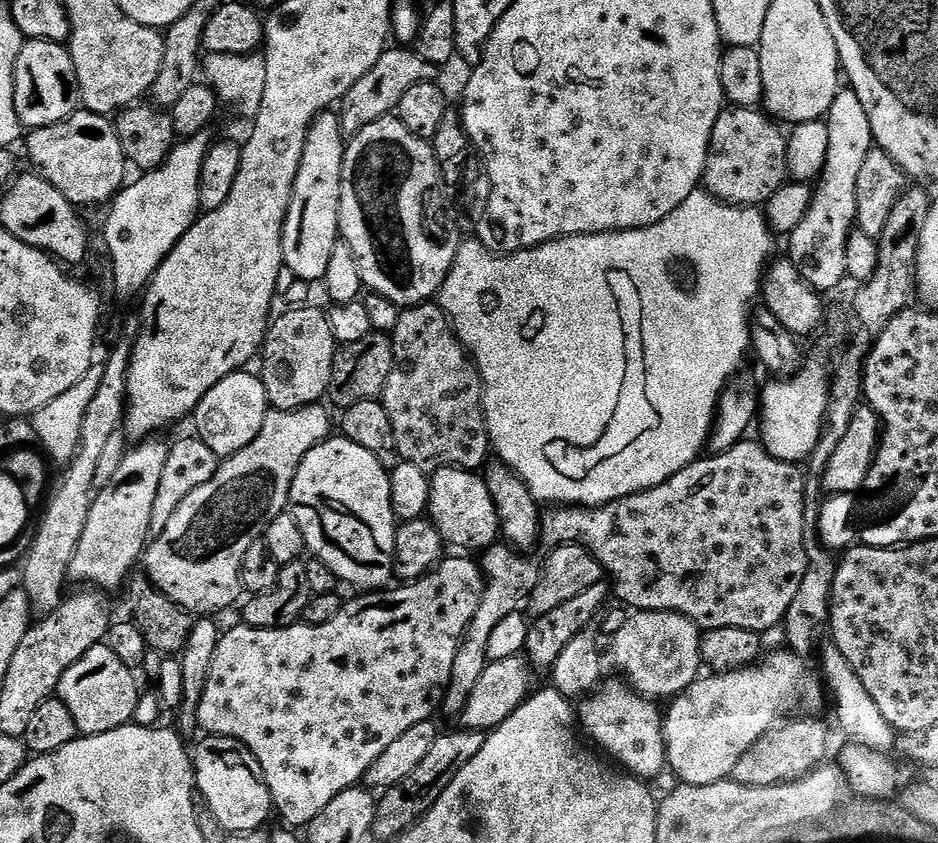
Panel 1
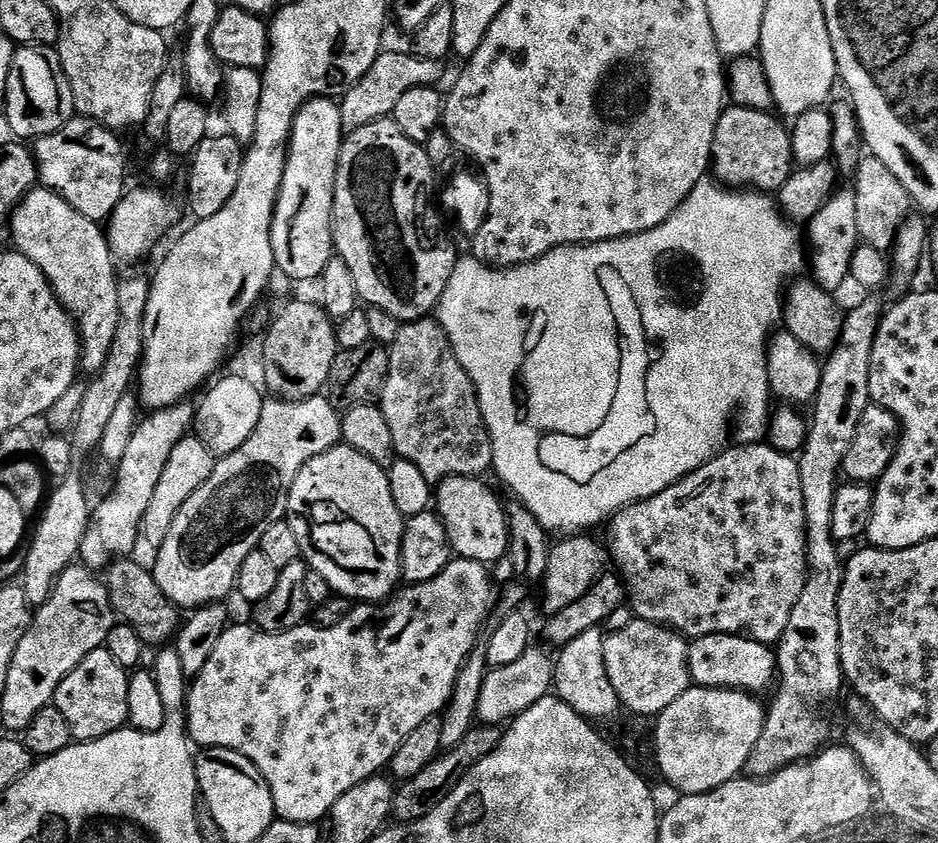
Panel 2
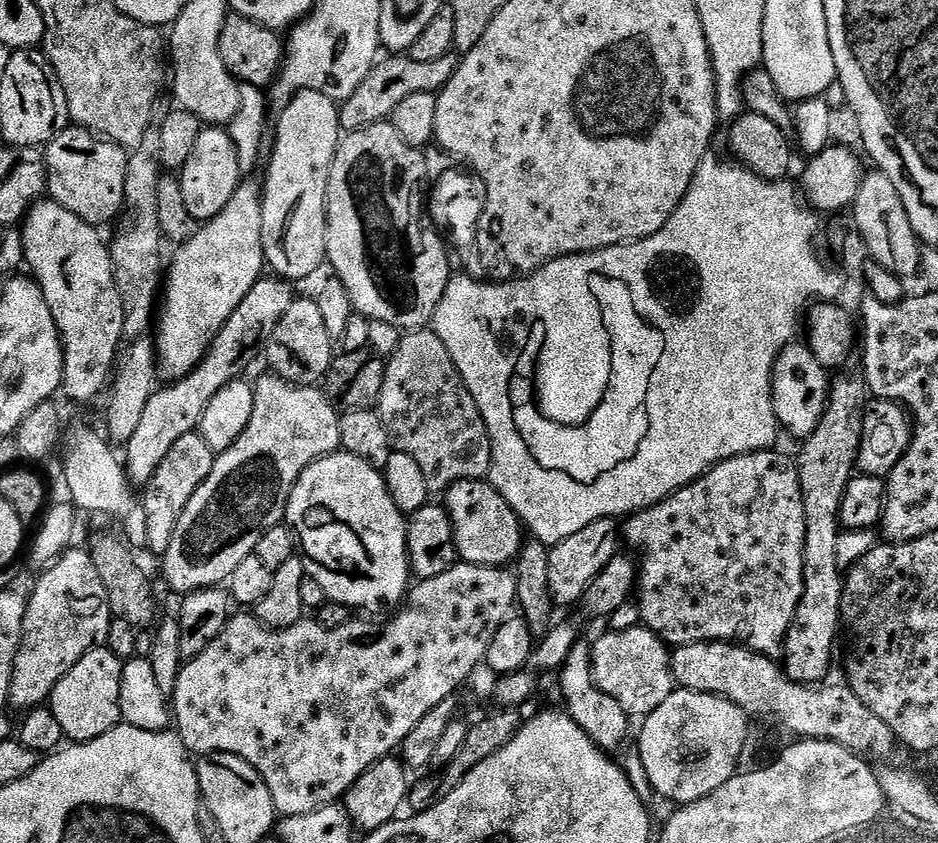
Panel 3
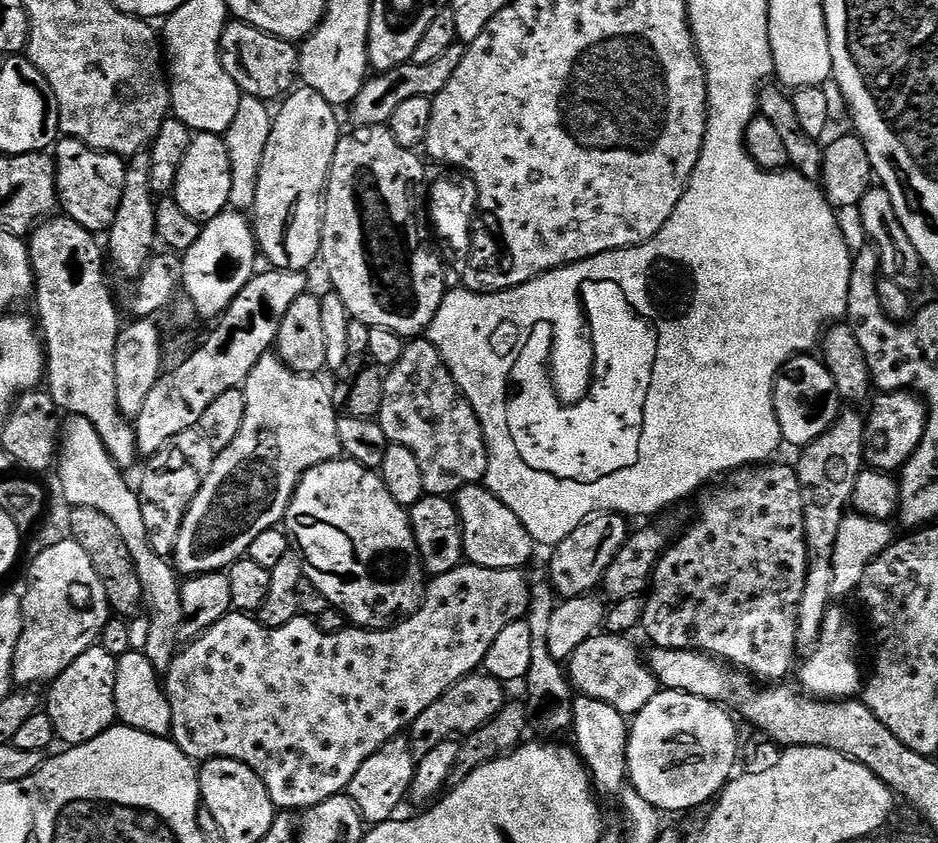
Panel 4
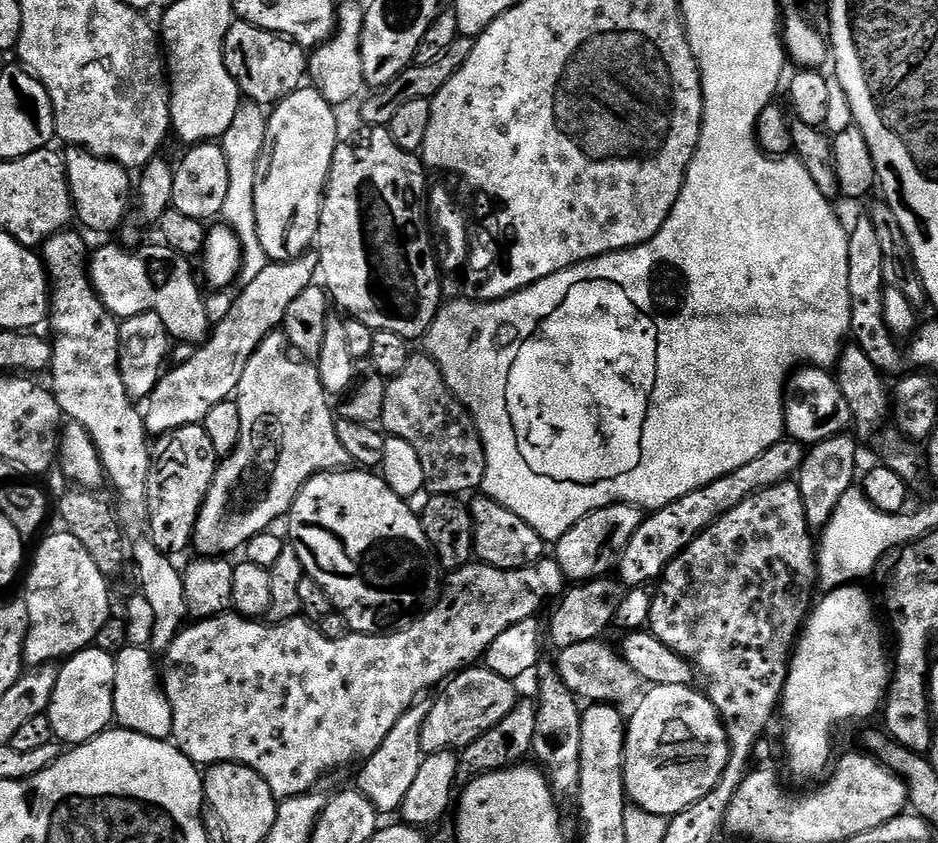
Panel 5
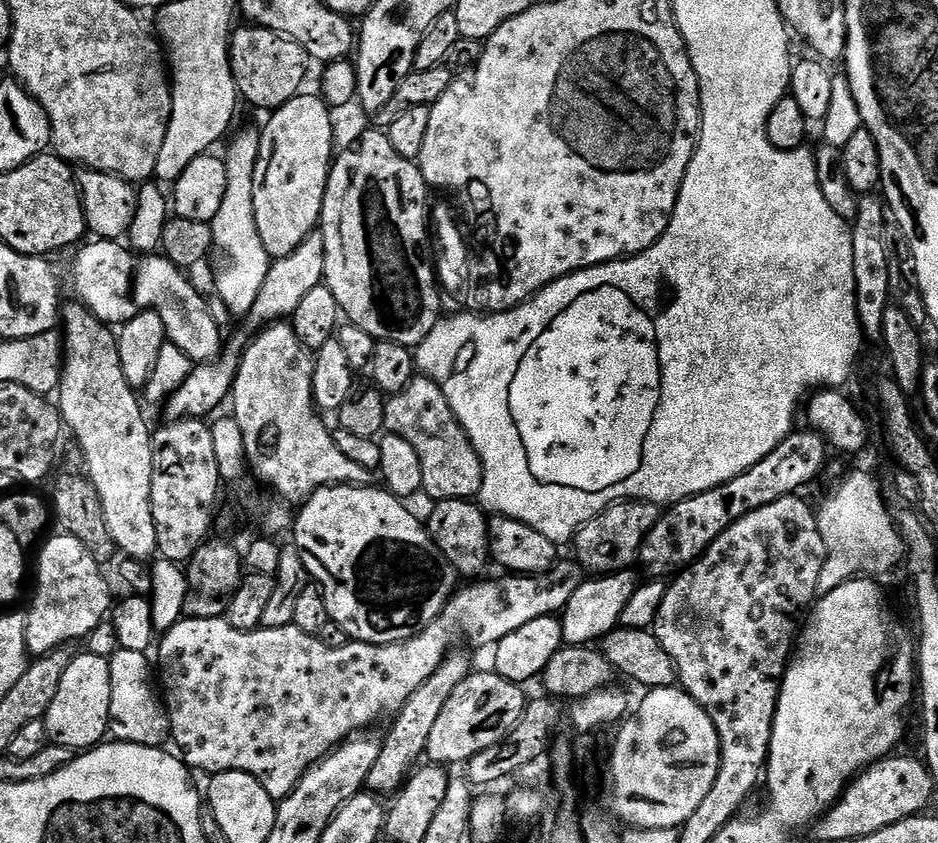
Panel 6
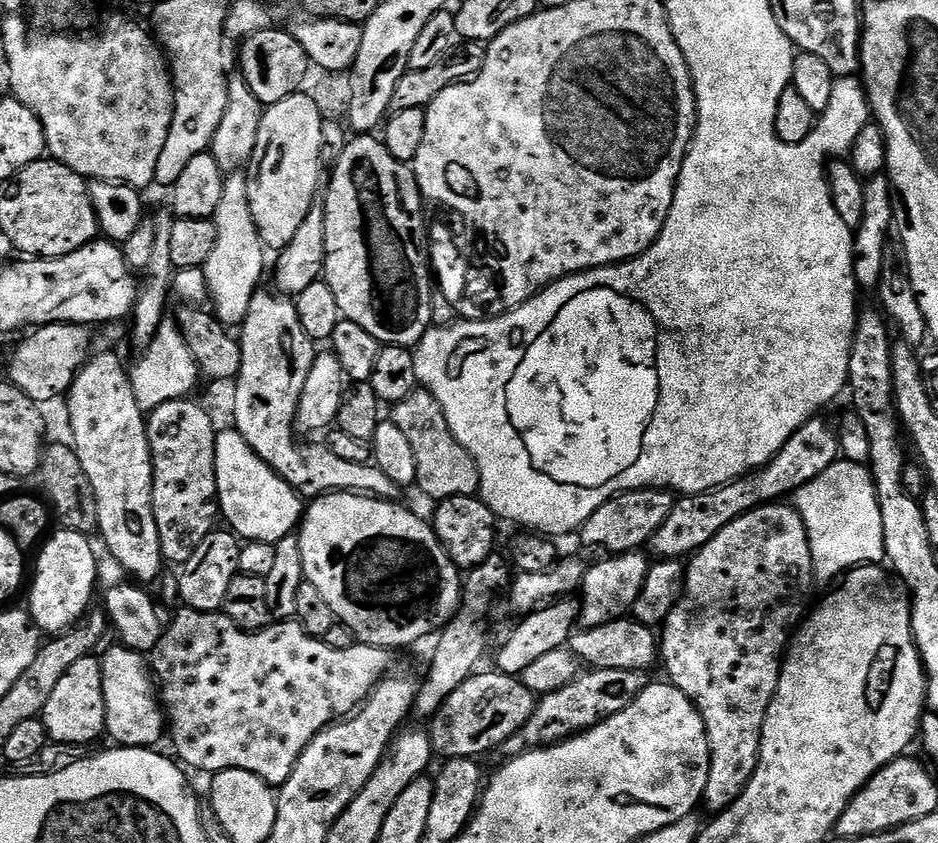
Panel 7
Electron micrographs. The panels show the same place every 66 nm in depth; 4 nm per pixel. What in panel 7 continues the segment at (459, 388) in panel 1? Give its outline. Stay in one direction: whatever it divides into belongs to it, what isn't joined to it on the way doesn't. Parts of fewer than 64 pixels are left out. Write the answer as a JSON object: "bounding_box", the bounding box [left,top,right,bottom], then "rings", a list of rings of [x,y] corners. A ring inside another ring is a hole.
{"bounding_box":[390,390,480,502],"rings":[[[423,390],[414,391],[402,402],[391,405],[390,412],[390,423],[406,434],[410,447],[414,449],[414,462],[418,462],[417,489],[421,488],[432,502],[479,493],[480,471],[476,460],[466,450],[466,446],[454,438],[446,422],[446,414],[434,394]]]}

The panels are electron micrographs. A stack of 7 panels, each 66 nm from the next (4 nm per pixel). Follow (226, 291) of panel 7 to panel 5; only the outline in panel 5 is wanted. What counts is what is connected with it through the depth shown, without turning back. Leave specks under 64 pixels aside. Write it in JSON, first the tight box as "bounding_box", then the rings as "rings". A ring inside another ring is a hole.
{"bounding_box":[219,102,270,285],"rings":[[[241,102],[234,116],[234,122],[219,141],[220,149],[226,154],[226,166],[230,169],[230,190],[226,193],[226,203],[222,205],[220,216],[223,223],[234,233],[235,239],[240,241],[240,248],[244,252],[238,277],[241,285],[254,282],[254,278],[258,278],[258,274],[262,274],[262,270],[270,263],[266,250],[262,250],[260,245],[254,210],[256,175],[260,172],[258,162],[262,146],[266,142],[268,117],[269,113],[261,105]]]}

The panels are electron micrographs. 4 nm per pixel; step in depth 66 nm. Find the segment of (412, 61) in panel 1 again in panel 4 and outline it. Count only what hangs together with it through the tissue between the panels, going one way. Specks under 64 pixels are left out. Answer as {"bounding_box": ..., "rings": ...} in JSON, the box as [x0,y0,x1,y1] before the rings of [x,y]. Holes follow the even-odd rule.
{"bounding_box":[350,43,465,128],"rings":[[[457,43],[444,51],[439,58],[429,64],[413,64],[411,62],[402,66],[394,66],[392,70],[369,75],[364,81],[362,90],[358,90],[358,98],[354,98],[350,105],[350,120],[357,128],[373,128],[379,124],[387,125],[388,119],[410,98],[429,98],[436,96],[454,78],[454,70],[464,57],[465,45]]]}

